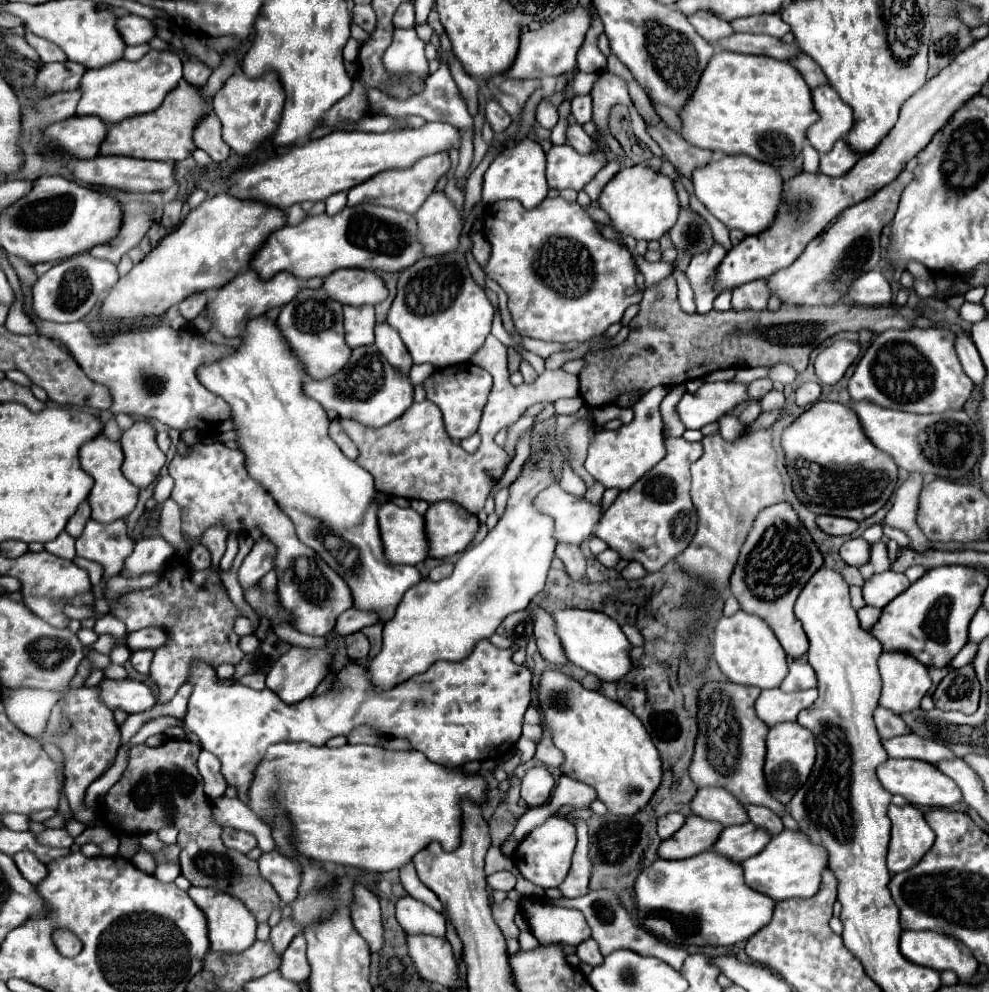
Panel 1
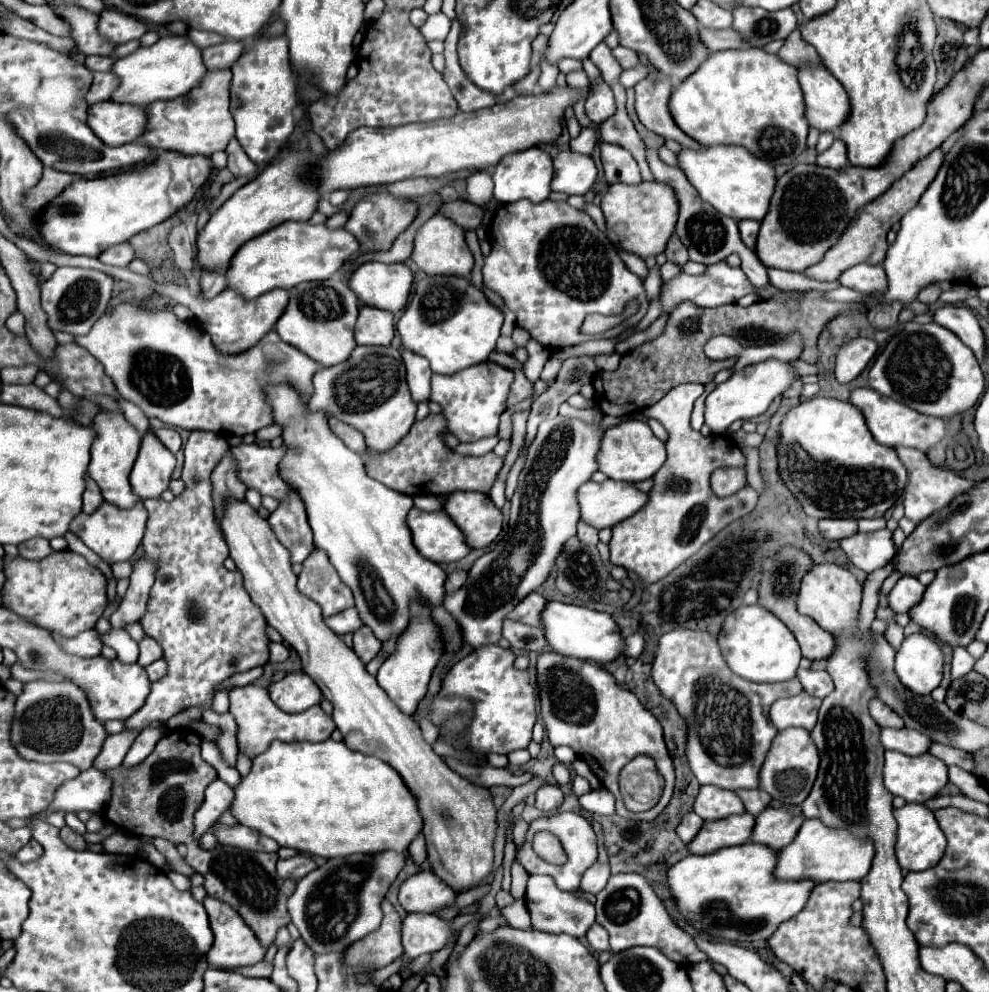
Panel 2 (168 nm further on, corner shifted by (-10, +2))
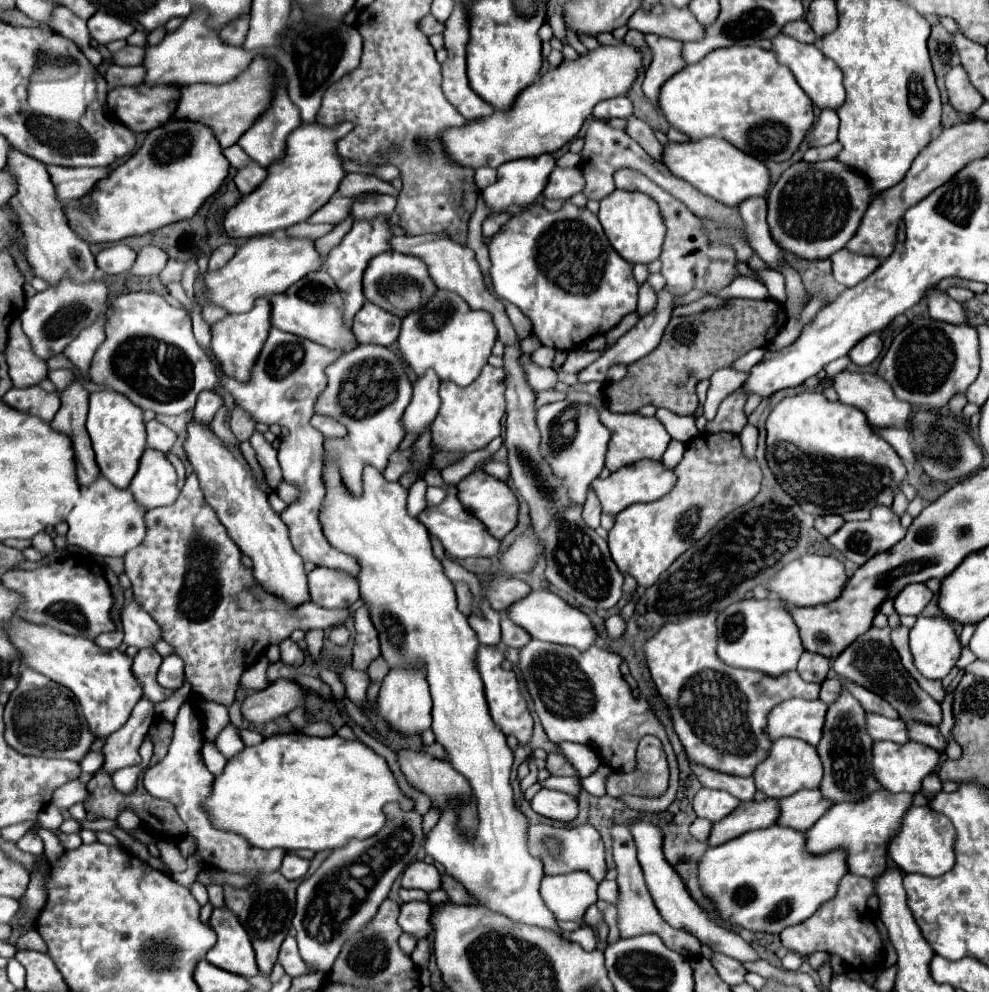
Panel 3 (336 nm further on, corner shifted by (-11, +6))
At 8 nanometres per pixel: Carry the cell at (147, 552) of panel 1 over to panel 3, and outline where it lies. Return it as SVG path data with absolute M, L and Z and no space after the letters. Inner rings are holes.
M132 602L126 610L122 610L120 616L126 644L136 648L152 648L162 638L160 626L136 602Z

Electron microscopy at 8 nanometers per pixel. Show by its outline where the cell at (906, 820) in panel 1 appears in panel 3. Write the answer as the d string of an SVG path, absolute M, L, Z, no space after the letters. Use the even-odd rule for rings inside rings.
M914 806L906 812L902 830L890 842L888 854L900 866L902 872L936 878L954 868L954 864L956 864L954 842L956 842L956 830L944 814L934 812L930 806Z

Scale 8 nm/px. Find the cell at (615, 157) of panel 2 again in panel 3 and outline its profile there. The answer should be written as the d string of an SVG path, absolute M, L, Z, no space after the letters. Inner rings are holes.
M622 168L620 172L616 172L614 180L616 180L618 190L648 194L660 206L660 214L668 228L660 260L662 260L662 276L666 278L666 290L670 294L682 296L682 294L688 294L690 290L702 290L706 294L712 294L712 292L718 292L732 284L732 280L738 276L736 250L724 242L710 244L710 238L702 230L700 218L692 216L692 212L688 212L688 208L684 208L684 204L680 204L680 200L676 200L674 196L664 192L660 186L656 186L652 180L648 180L644 174L632 172L630 168Z

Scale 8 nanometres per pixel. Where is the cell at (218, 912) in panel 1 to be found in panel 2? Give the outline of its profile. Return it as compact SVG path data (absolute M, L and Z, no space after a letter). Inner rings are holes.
M207 896L203 900L203 906L209 914L209 922L211 922L211 930L215 934L215 942L211 946L211 950L207 952L207 960L209 964L213 964L215 968L223 968L223 970L231 970L237 966L247 966L247 964L255 964L259 962L267 948L263 948L261 940L255 936L255 932L245 924L245 920L241 920L239 912L235 912L231 906Z

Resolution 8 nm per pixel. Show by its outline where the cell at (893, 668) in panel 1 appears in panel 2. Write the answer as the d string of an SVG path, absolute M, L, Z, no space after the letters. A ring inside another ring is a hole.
M919 632L903 640L895 656L899 682L915 694L931 694L943 678L943 654L931 634Z

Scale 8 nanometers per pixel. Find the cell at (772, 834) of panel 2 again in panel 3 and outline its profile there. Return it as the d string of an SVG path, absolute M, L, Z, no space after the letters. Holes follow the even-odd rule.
M800 790L794 796L780 800L780 826L790 826L800 832L810 830L820 816L824 816L834 806L832 800L826 800L820 790Z

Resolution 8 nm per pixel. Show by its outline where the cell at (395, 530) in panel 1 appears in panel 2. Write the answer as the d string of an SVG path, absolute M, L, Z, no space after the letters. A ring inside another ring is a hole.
M413 506L407 514L407 526L417 552L431 562L455 562L469 552L463 532L443 510L423 512Z

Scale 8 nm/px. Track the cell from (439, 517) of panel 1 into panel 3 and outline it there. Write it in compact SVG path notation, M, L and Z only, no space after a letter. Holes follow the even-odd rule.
M476 470L458 482L458 496L460 496L460 502L468 510L472 510L472 514L478 520L482 520L484 526L490 528L488 532L492 532L492 536L496 536L496 538L504 538L518 524L520 504L518 504L518 498L514 496L512 488L508 486L508 482L502 482L482 470Z

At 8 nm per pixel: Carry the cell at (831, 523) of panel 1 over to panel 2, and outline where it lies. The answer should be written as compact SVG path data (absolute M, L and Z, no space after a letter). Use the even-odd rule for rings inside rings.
M819 520L819 530L827 540L843 540L853 536L857 528L857 520Z

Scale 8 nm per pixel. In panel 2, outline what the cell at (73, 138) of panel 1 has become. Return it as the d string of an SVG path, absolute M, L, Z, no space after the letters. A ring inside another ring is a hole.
M111 100L99 102L89 108L87 112L87 126L93 130L93 134L105 144L105 146L121 146L127 142L135 142L143 132L143 108L131 108L131 104L115 104Z

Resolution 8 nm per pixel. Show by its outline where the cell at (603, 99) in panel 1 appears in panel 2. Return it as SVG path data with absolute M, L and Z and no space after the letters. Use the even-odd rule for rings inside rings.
M583 126L579 136L571 140L571 150L573 152L581 152L581 154L593 154L593 148L595 148L595 142L599 138L599 128L587 128Z

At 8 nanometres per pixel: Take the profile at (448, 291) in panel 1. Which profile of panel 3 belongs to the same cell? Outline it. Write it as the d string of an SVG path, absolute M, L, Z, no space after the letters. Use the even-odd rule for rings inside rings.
M438 290L424 308L402 320L398 350L418 378L426 374L426 370L434 370L440 380L468 386L478 378L480 370L488 362L494 342L496 326L486 312L468 308L468 304L464 304L464 300L454 292Z

